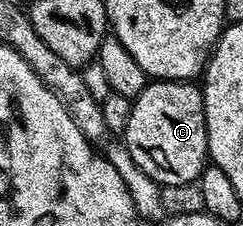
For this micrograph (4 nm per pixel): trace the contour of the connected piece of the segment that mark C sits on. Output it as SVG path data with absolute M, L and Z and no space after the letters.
M178 79L148 82L131 104L129 125L122 138L133 161L155 183L168 187L196 182L209 163L202 90L194 82Z

